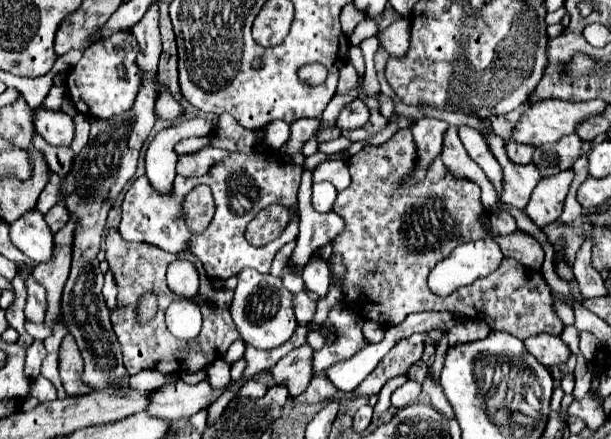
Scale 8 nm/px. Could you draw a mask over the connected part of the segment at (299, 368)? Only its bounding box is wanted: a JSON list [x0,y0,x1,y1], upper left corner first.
[272,343,314,397]

